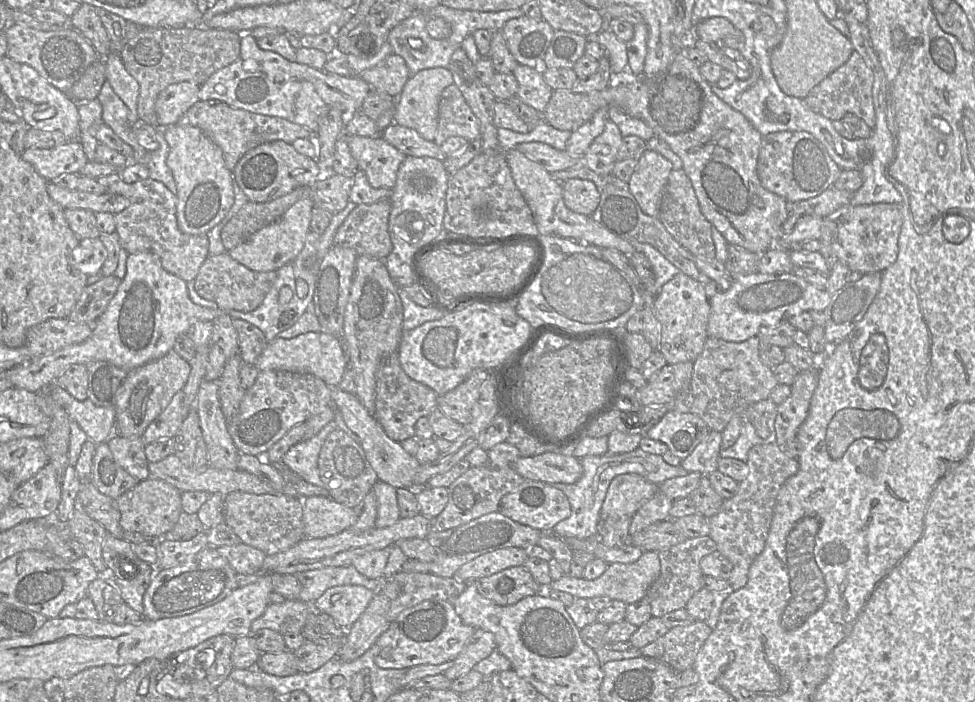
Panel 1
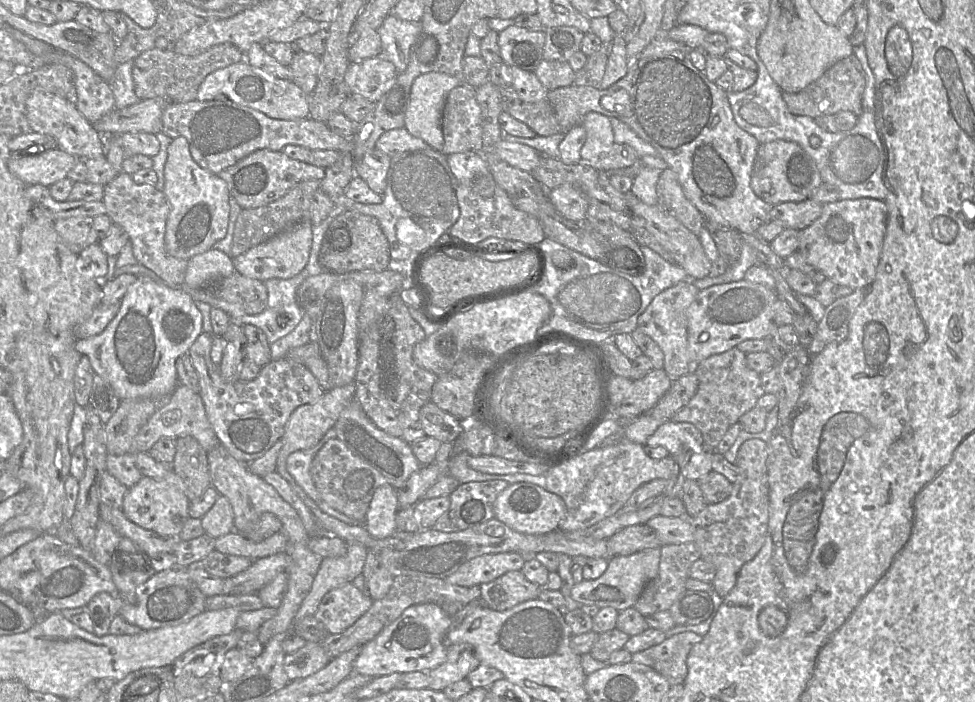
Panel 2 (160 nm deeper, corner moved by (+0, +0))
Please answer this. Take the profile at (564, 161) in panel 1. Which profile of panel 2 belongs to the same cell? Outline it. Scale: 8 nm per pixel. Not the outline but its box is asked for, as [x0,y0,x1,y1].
[492,137,542,172]

